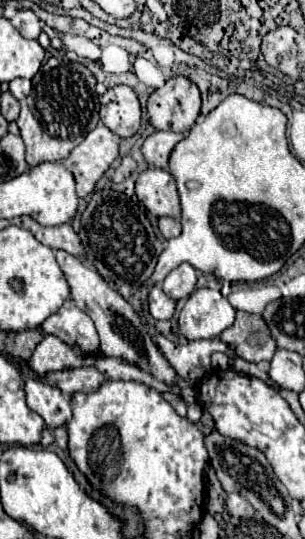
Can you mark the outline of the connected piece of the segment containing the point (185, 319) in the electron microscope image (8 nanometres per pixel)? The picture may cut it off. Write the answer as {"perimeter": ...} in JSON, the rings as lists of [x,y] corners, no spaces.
{"perimeter":[[[198,288],[180,312],[180,332],[188,340],[216,338],[234,324],[236,310],[220,294],[220,290]]]}

